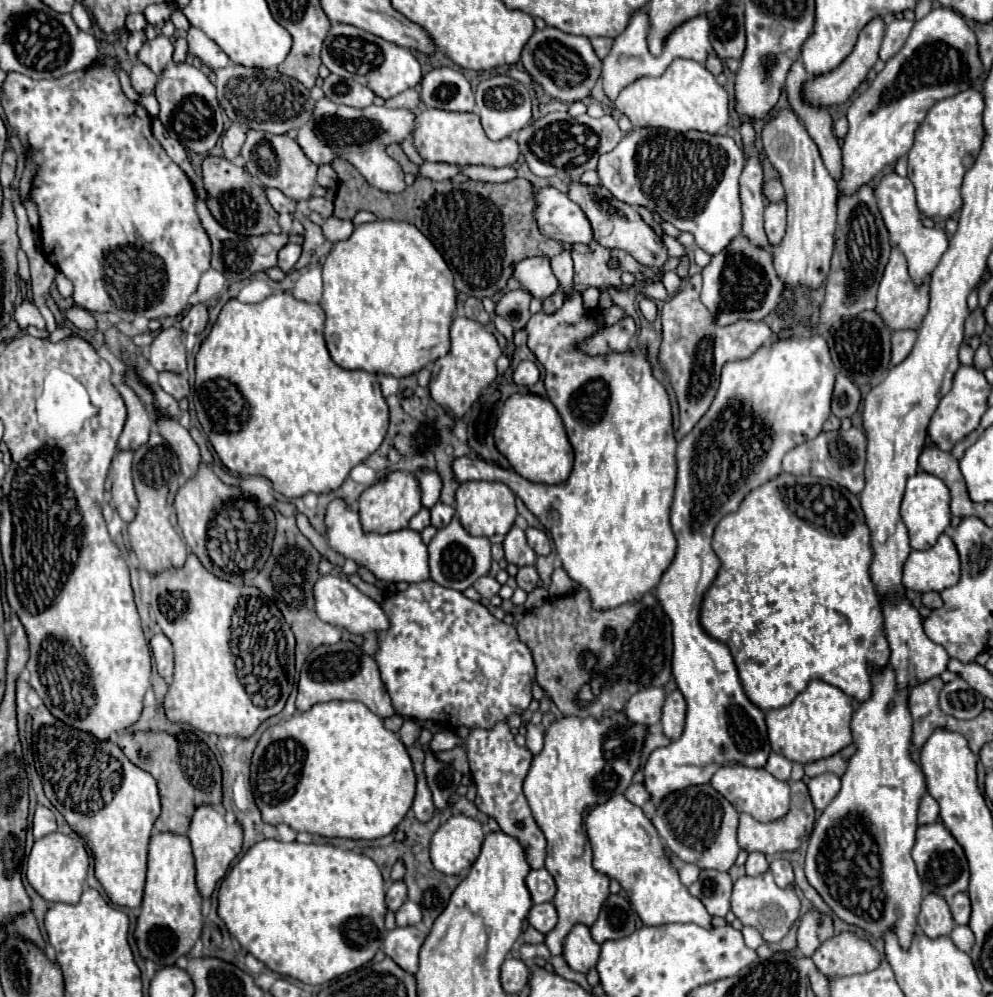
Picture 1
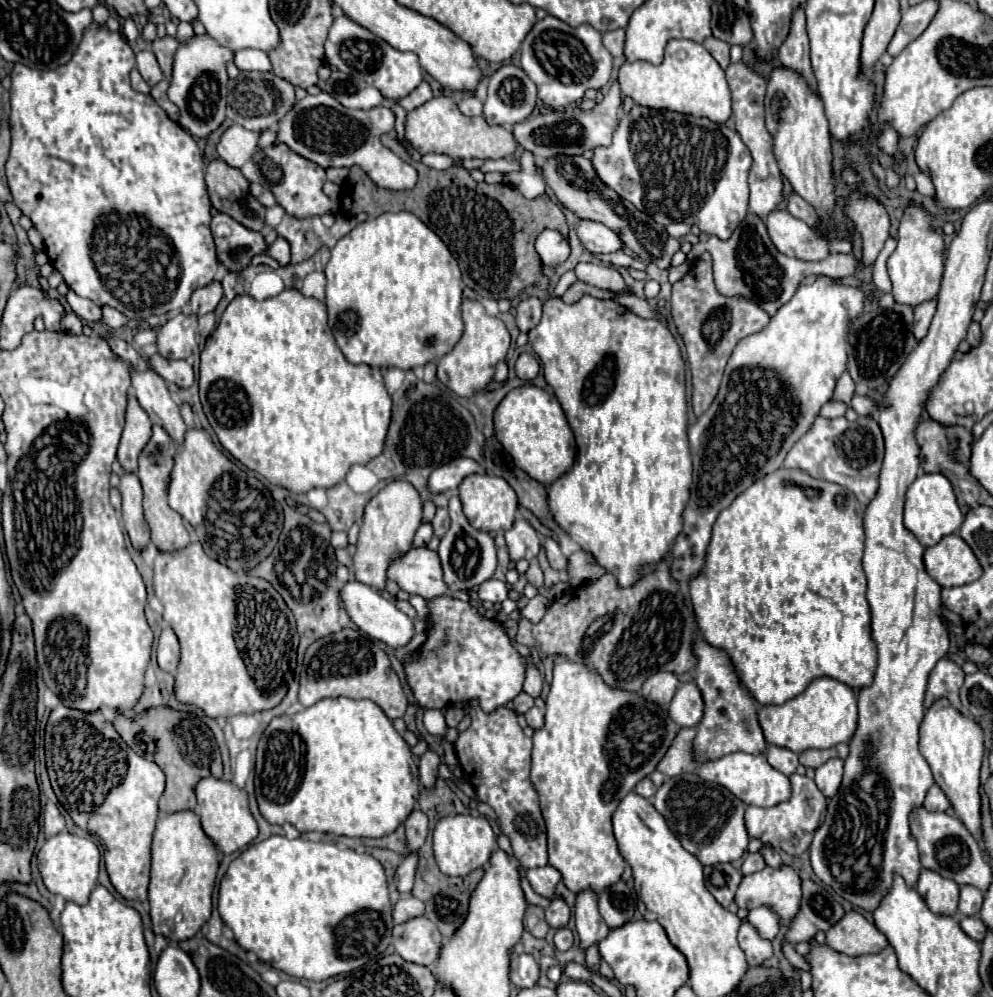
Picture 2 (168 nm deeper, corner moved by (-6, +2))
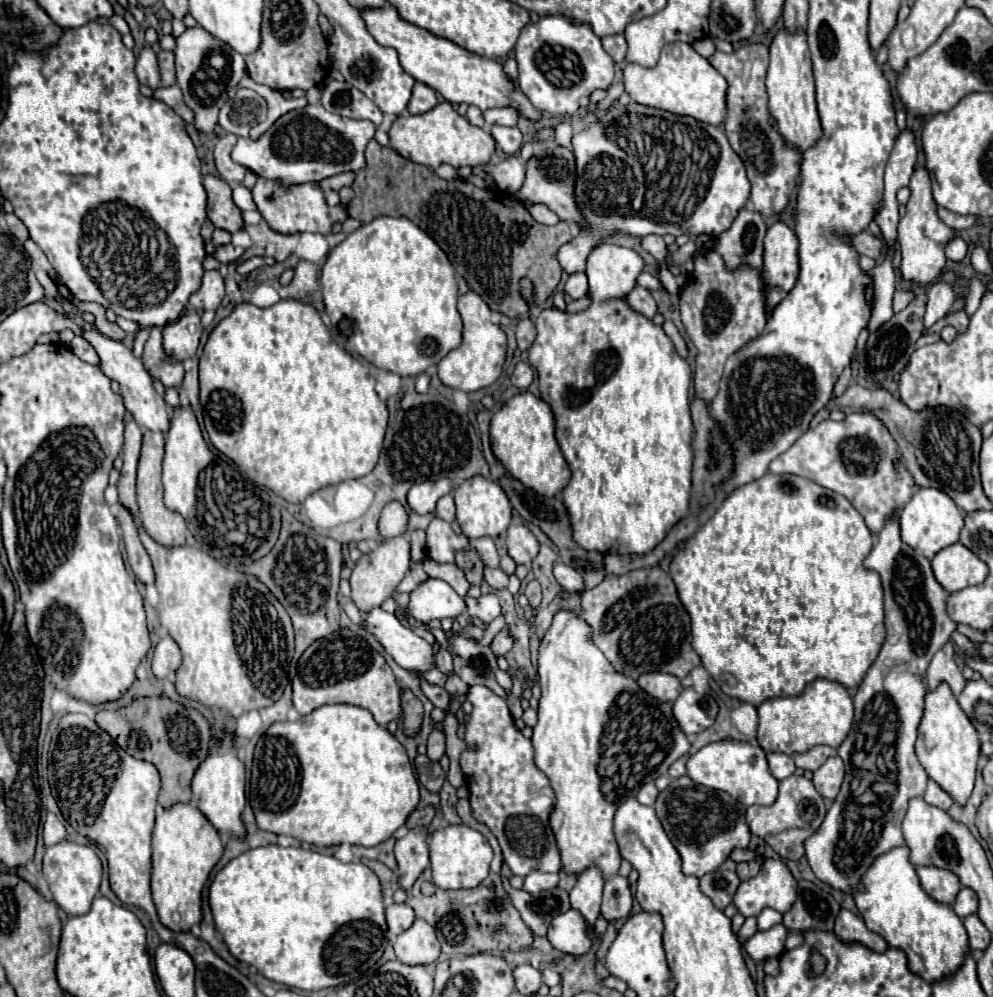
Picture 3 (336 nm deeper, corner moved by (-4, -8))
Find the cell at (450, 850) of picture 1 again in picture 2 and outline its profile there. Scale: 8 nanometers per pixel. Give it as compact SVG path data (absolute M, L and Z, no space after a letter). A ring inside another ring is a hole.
M454 815L444 817L434 827L434 857L442 873L446 875L468 875L474 869L488 863L490 855L496 849L496 835L486 821L486 817L472 815Z

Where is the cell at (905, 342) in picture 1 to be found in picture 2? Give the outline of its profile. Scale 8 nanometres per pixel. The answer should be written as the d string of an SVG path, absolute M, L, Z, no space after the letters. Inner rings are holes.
M932 297L932 299L924 301L924 303L920 303L916 307L916 311L914 311L916 313L916 319L914 319L914 337L918 341L926 335L930 323L932 323L932 317L936 313L936 303L938 303L938 297Z

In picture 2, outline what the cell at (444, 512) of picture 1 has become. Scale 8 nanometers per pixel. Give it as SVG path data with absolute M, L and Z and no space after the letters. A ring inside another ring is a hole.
M438 507L438 509L436 509L436 515L434 515L434 519L432 519L434 535L436 535L436 537L442 537L442 535L448 531L448 527L450 527L450 515L448 515L448 511L446 511L444 507Z

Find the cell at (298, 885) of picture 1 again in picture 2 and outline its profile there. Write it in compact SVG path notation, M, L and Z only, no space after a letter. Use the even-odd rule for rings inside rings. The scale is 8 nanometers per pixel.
M272 835L260 843L250 845L246 851L242 851L230 863L226 875L220 881L218 911L220 911L222 921L234 931L234 939L242 949L254 951L258 955L258 959L268 961L274 969L280 969L292 977L310 979L310 981L324 981L328 977L336 977L340 973L350 973L352 969L366 965L370 959L380 955L390 945L390 939L392 939L392 903L388 897L388 883L386 883L386 875L384 875L380 861L376 861L372 855L366 855L366 853L360 855L352 849L338 849L334 843L312 843L312 841L304 841L304 839L288 841L282 835Z

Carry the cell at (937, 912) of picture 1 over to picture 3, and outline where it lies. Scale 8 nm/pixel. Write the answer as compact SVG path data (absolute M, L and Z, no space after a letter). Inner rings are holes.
M920 867L916 869L920 875L920 885L922 889L936 899L938 903L946 903L952 905L958 891L960 891L960 883L958 877L950 871L942 871L938 867Z

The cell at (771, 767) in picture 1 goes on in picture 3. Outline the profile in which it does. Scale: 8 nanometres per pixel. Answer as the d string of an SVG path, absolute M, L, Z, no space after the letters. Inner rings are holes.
M768 753L768 765L770 765L770 773L780 781L786 779L794 773L794 759L786 753Z

